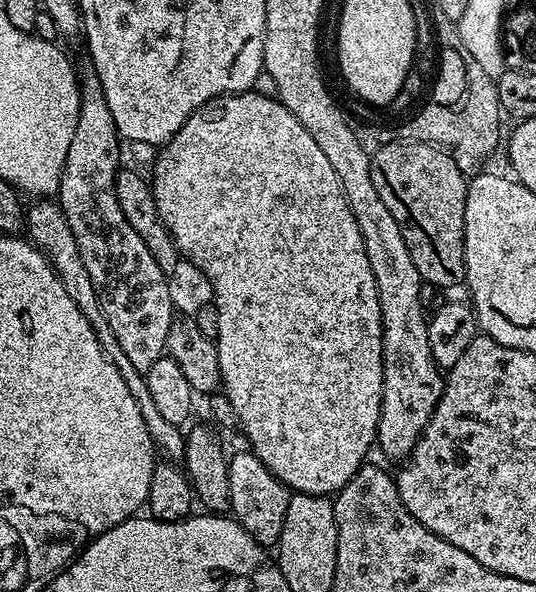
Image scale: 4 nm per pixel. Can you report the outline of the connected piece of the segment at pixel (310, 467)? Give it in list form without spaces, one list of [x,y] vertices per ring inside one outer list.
[[[252,90],[227,94],[224,96],[223,105],[214,105],[214,109],[209,110],[207,113],[202,111],[194,113],[187,123],[158,152],[161,153],[158,154],[157,161],[153,164],[153,176],[151,175],[151,187],[153,197],[155,198],[155,206],[159,210],[159,218],[163,218],[163,222],[175,242],[178,253],[200,267],[213,287],[212,303],[218,308],[218,336],[215,339],[215,343],[217,345],[217,353],[219,354],[221,388],[223,389],[224,396],[228,398],[231,404],[231,409],[237,415],[239,432],[242,432],[249,439],[248,447],[259,458],[259,462],[263,462],[263,466],[267,466],[267,470],[271,470],[271,474],[275,474],[275,478],[279,478],[279,482],[283,482],[286,488],[293,492],[302,492],[312,496],[332,497],[360,470],[361,465],[366,463],[368,456],[365,455],[368,454],[369,447],[374,447],[377,438],[377,423],[381,417],[381,405],[378,398],[383,394],[383,338],[377,340],[377,327],[381,325],[381,311],[379,310],[379,298],[377,297],[377,287],[375,286],[375,274],[371,274],[371,262],[367,262],[367,254],[363,246],[363,238],[359,234],[359,226],[347,206],[345,196],[341,193],[339,178],[331,166],[331,162],[327,162],[327,156],[323,154],[323,150],[319,150],[319,145],[315,142],[315,138],[311,138],[311,134],[307,134],[307,130],[287,111],[285,105],[280,100],[273,96],[259,96]]]

